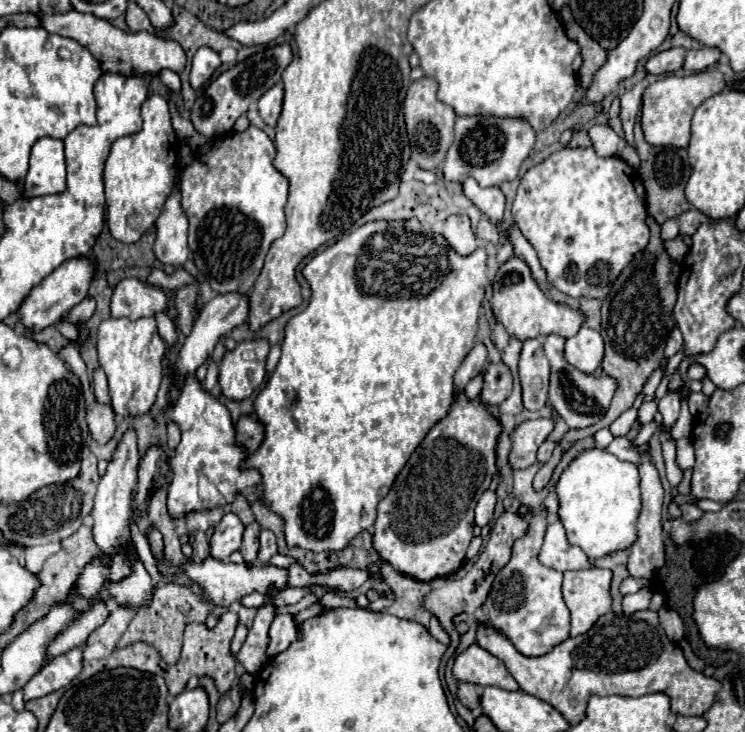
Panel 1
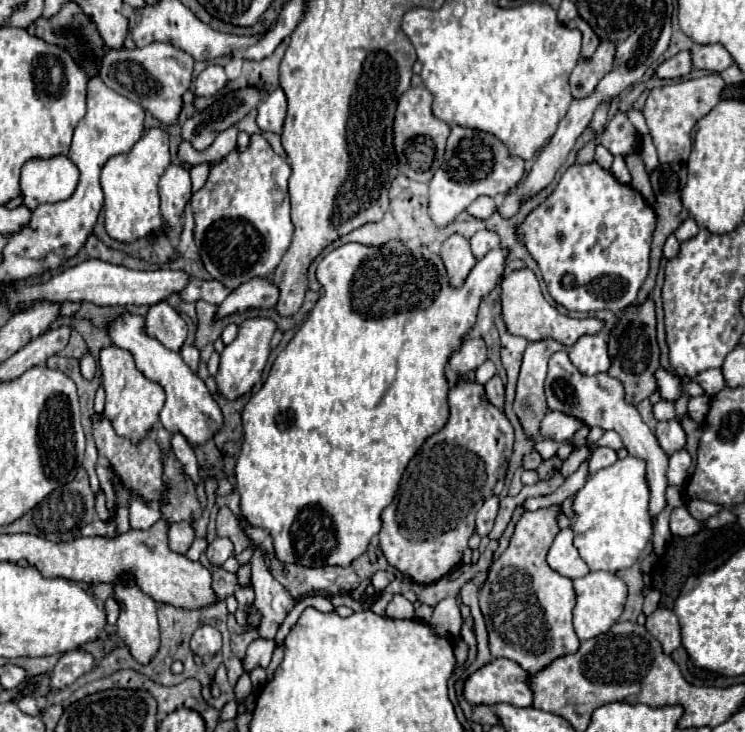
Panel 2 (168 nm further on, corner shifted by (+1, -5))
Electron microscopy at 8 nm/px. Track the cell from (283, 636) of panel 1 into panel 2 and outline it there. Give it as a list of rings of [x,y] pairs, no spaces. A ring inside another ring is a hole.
[[[265,638],[253,640],[253,642],[249,644],[249,648],[247,648],[247,656],[243,658],[243,668],[245,668],[245,672],[251,672],[251,670],[257,668],[257,666],[267,668],[269,662],[271,662],[273,650],[275,650],[275,640],[265,640]]]

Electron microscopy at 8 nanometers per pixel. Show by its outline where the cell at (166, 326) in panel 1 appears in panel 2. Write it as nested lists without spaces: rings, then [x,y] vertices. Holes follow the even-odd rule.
[[[181,346],[179,354],[183,356],[185,364],[187,364],[193,372],[197,372],[197,364],[199,364],[199,350],[197,350],[195,346]]]

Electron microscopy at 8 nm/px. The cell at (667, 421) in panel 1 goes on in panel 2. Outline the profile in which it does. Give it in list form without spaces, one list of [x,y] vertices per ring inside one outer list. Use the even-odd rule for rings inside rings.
[[[673,420],[673,422],[659,422],[657,430],[655,430],[655,436],[657,436],[661,448],[667,454],[673,454],[675,450],[685,446],[685,432],[683,432],[683,428],[681,428],[681,424],[677,420]]]

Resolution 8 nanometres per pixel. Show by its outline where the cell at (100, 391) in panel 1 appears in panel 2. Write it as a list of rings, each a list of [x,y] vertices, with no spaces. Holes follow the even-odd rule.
[[[85,354],[85,356],[81,358],[81,374],[83,374],[83,378],[85,378],[85,380],[93,380],[93,378],[95,378],[95,372],[97,372],[95,360],[93,360],[89,354]]]

